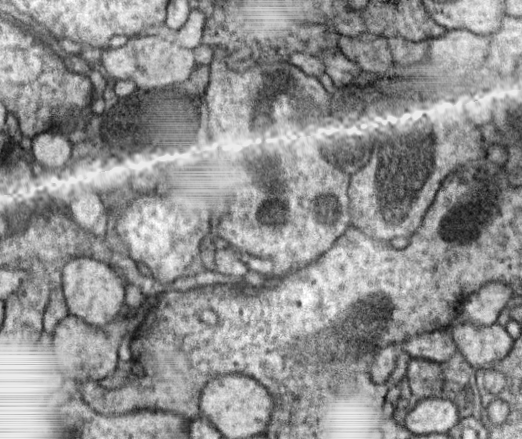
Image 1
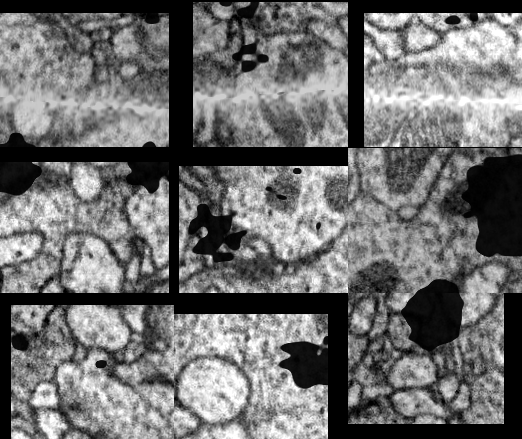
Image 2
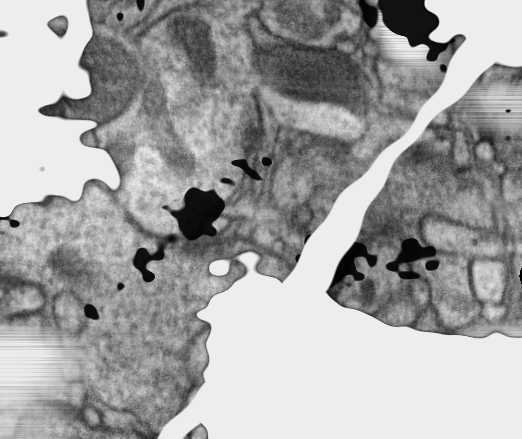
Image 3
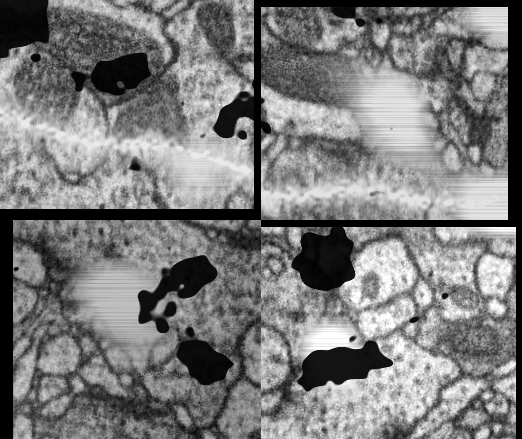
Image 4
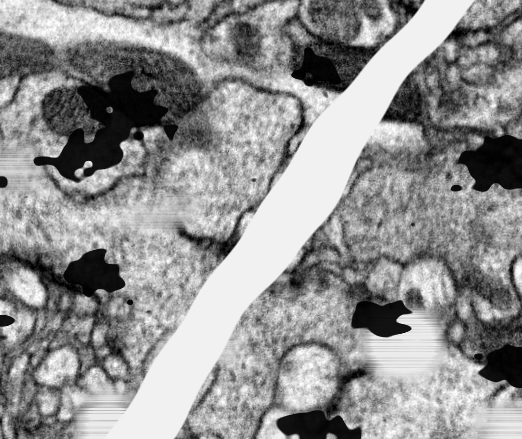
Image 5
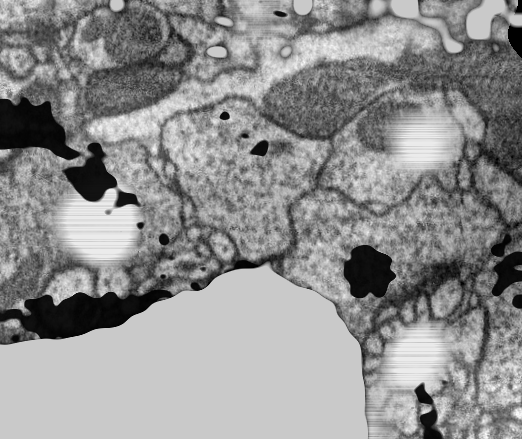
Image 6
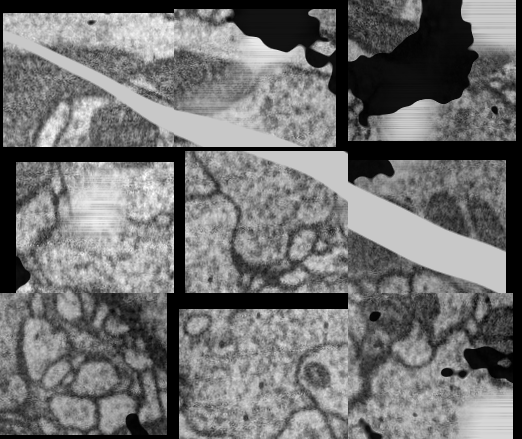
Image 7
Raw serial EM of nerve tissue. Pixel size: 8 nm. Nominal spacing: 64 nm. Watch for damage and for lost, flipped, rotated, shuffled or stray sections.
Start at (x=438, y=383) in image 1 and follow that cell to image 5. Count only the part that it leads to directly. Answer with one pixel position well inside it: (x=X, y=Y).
(x=79, y=324)

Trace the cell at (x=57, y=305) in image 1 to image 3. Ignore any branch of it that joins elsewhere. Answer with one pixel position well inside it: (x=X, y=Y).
(x=421, y=293)

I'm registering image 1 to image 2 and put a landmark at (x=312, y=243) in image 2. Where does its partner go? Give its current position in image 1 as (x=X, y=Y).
(x=303, y=257)

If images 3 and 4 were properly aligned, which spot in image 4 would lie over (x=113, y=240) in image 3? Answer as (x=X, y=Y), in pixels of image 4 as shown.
(x=162, y=231)

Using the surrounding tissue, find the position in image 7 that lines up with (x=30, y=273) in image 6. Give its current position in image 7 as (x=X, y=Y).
(x=487, y=231)

